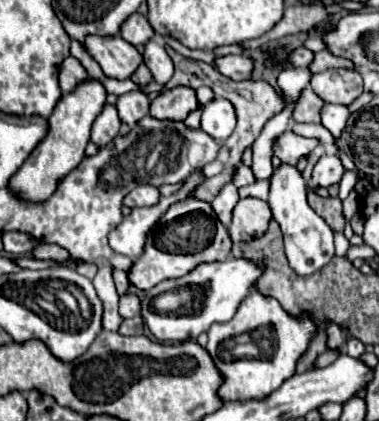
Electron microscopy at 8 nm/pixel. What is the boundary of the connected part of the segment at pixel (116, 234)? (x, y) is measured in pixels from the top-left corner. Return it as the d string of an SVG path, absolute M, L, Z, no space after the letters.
M194 172L192 176L188 176L184 180L184 186L178 194L170 196L170 198L162 198L156 206L150 206L150 208L134 208L130 216L124 216L120 226L116 226L108 240L110 240L110 246L114 248L114 252L120 252L120 254L126 254L130 256L132 260L136 260L140 254L142 254L142 248L144 248L144 242L146 242L146 234L148 230L160 220L160 216L168 210L170 204L178 202L178 200L184 200L186 194L196 186L200 184L204 178L198 172Z

